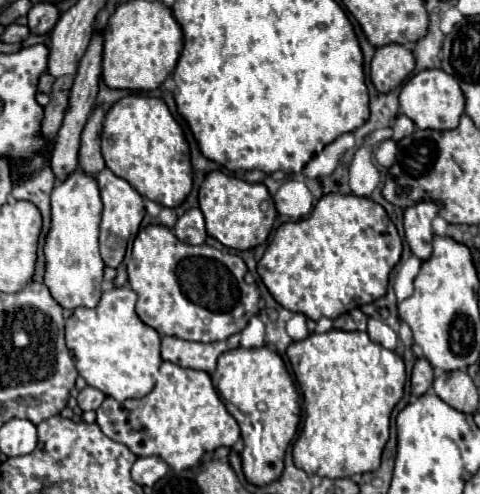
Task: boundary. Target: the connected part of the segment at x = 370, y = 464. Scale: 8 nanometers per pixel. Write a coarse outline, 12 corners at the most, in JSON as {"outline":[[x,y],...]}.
{"outline":[[335,328],[287,356],[309,476],[375,472],[403,358]]}

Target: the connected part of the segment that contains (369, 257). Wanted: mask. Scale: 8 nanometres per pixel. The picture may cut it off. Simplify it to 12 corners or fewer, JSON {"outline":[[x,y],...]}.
{"outline":[[325,194],[257,272],[283,308],[335,320],[381,298],[401,238],[369,198]]}

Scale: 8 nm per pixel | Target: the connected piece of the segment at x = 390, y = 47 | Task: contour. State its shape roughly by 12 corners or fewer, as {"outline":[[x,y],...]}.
{"outline":[[401,44],[377,48],[371,82],[379,92],[401,86],[415,56]]}

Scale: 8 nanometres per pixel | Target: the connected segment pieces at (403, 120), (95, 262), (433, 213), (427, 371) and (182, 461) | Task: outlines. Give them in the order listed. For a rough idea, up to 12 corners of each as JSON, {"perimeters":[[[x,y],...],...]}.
{"perimeters":[[[399,116],[393,124],[393,140],[409,136],[415,124],[407,116]],[[93,174],[51,190],[45,284],[69,310],[95,308],[103,202]],[[435,202],[405,210],[405,240],[421,262],[431,258]],[[425,358],[413,366],[411,392],[423,396],[435,378]],[[163,362],[139,400],[107,396],[105,436],[191,468],[239,440],[209,374]]]}

